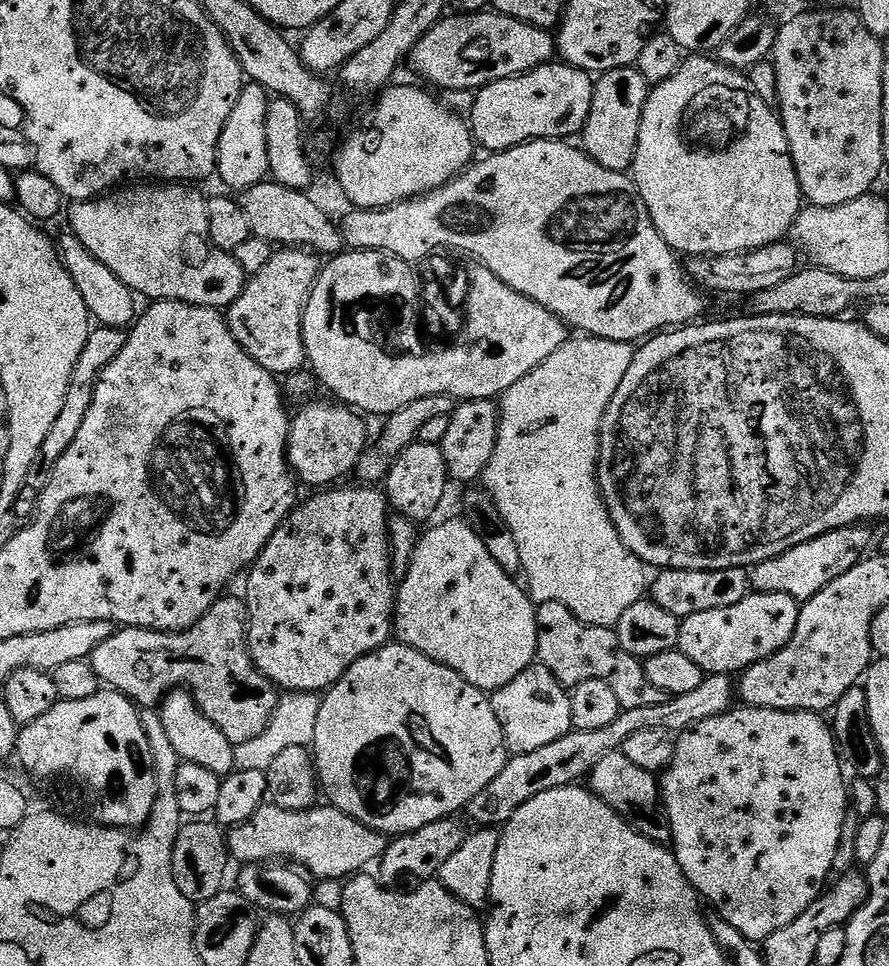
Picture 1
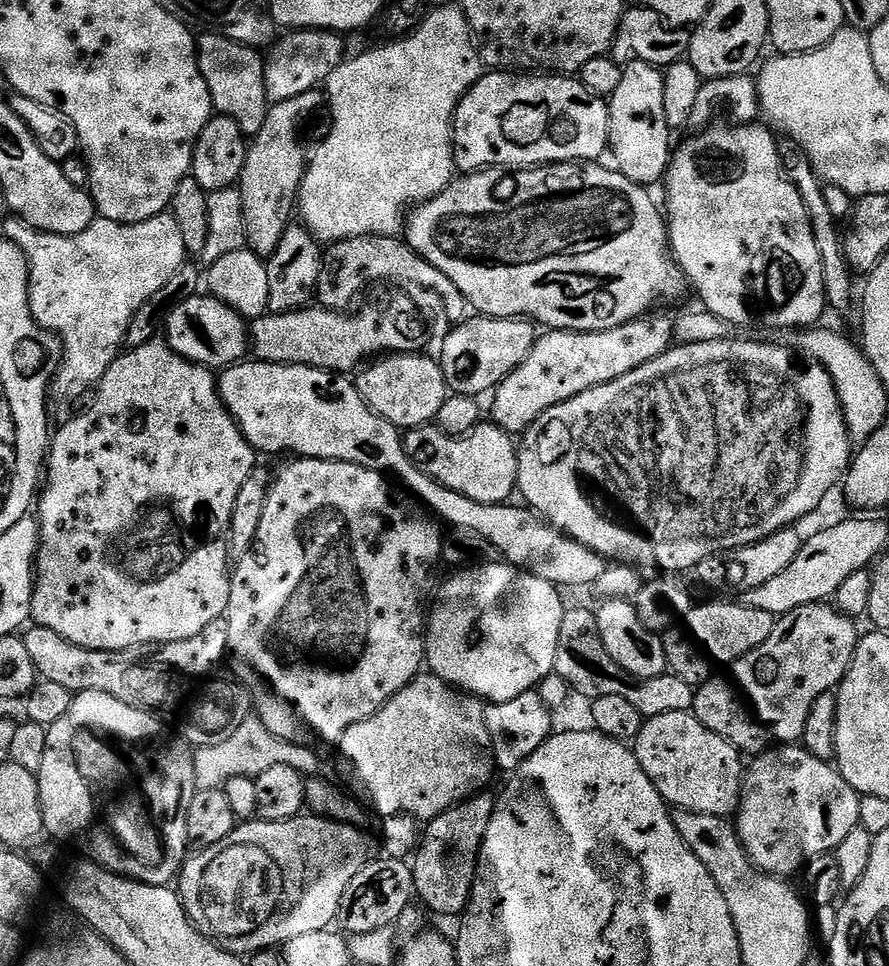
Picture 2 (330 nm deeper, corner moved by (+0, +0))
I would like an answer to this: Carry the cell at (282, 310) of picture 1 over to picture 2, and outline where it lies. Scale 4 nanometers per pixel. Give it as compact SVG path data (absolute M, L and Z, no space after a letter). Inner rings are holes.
M197 294L186 298L186 302L182 302L170 314L166 325L166 343L178 356L191 364L203 364L206 368L223 370L241 363L249 355L250 328L244 317L216 296Z

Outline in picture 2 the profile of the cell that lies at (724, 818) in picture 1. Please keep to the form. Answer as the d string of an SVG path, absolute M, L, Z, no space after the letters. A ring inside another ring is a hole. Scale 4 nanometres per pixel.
M776 746L767 752L759 753L753 760L756 761L753 764L749 763L746 768L746 787L742 793L742 803L734 816L734 823L736 832L740 836L740 841L744 843L744 847L748 850L748 855L752 857L752 861L756 863L757 868L761 868L772 876L791 877L791 872L797 871L796 873L799 873L814 858L835 853L837 846L846 838L846 834L850 834L850 830L860 827L858 806L860 805L861 795L850 787L846 782L846 778L842 778L839 768L814 758L814 754L807 752L803 746Z

